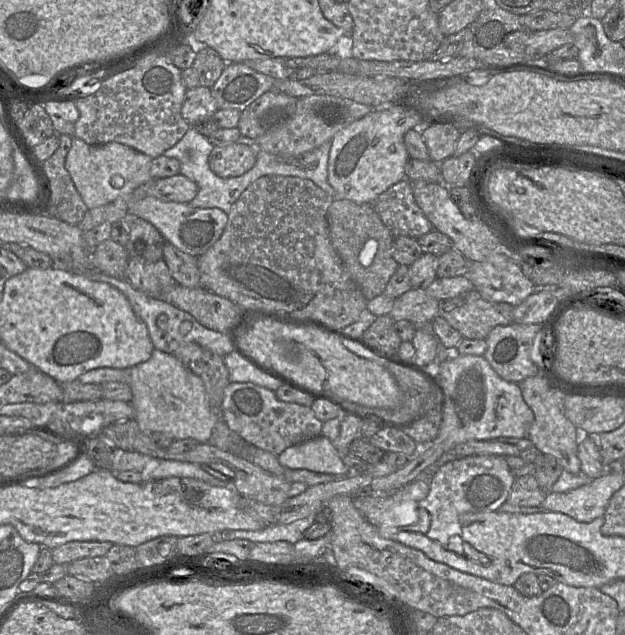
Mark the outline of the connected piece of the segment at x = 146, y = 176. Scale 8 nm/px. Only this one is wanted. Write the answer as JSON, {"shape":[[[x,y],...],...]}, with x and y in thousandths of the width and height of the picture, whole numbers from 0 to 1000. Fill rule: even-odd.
{"shape":[[[117,214],[104,265],[141,329],[173,321],[189,310],[210,306],[221,294],[240,287],[245,249],[189,224],[142,228]]]}

